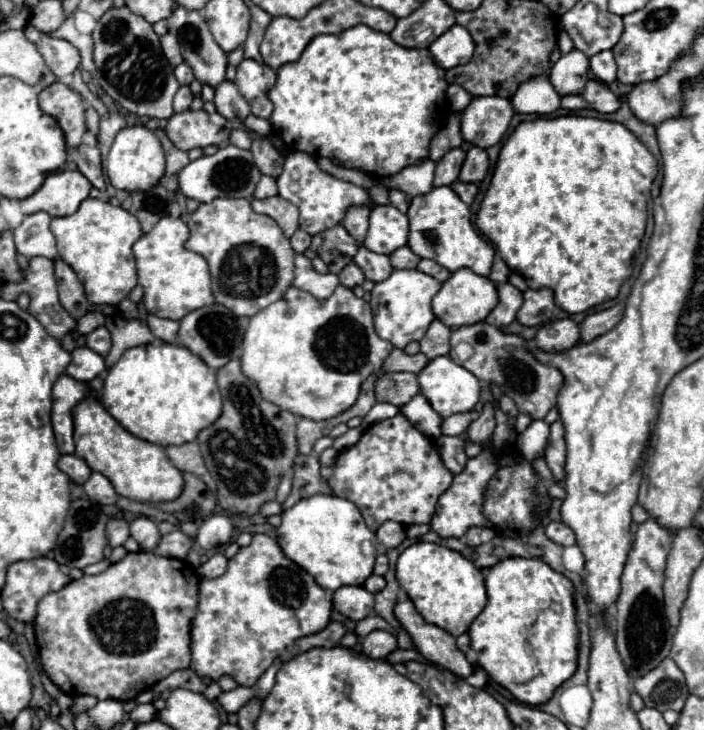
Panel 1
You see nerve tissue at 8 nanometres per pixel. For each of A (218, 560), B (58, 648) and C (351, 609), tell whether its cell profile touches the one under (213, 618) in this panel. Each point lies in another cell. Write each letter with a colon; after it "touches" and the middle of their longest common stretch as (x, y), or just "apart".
A: touches (219, 575)
B: touches (191, 623)
C: touches (331, 601)

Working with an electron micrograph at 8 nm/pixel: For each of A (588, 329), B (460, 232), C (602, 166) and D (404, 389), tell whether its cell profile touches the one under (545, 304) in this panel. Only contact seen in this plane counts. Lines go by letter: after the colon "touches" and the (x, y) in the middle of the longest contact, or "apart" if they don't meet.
A: apart
B: apart
C: touches (548, 289)
D: apart

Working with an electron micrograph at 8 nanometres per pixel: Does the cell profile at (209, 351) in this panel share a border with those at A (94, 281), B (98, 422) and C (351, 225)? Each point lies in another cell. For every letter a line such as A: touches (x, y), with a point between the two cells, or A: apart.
A: apart
B: apart
C: apart

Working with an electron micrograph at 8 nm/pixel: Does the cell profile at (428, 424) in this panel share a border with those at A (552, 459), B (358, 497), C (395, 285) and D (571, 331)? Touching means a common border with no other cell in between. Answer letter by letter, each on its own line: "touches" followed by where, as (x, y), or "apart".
A: apart
B: touches (416, 426)
C: apart
D: apart

